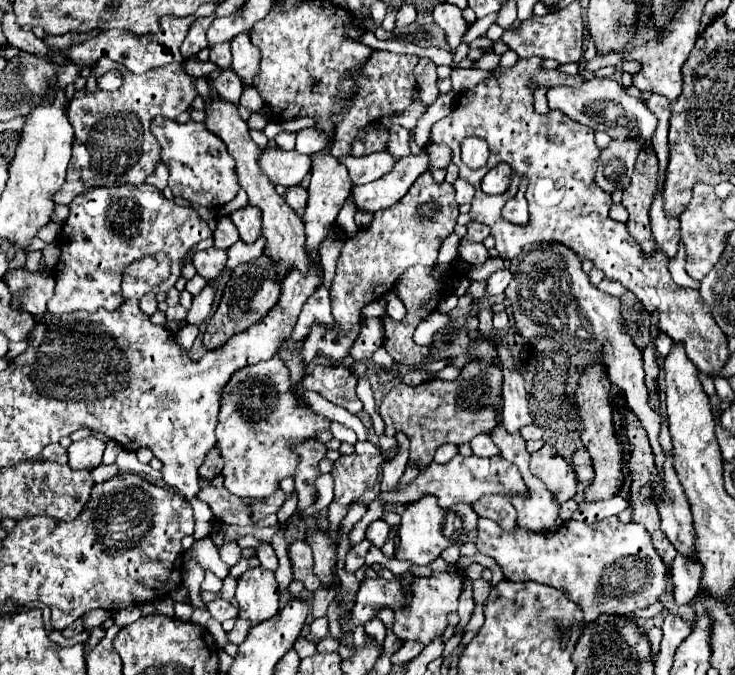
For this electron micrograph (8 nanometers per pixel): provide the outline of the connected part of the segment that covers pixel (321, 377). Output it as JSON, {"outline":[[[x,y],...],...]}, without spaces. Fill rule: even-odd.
{"outline":[[[317,366],[305,376],[303,386],[319,392],[333,404],[347,408],[351,414],[359,414],[363,410],[363,404],[355,394],[357,376],[345,366]]]}

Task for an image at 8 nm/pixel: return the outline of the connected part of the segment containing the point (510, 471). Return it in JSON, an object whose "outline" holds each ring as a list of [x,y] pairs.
{"outline":[[[457,454],[451,462],[447,464],[429,464],[425,472],[421,472],[411,484],[399,484],[399,490],[389,492],[383,496],[383,500],[387,504],[409,504],[415,502],[419,496],[423,494],[435,494],[439,498],[439,506],[449,508],[453,504],[475,504],[479,498],[483,496],[529,496],[529,490],[525,488],[525,482],[519,474],[519,468],[501,458],[501,456],[493,456],[493,458],[479,458],[479,456],[461,456]]]}

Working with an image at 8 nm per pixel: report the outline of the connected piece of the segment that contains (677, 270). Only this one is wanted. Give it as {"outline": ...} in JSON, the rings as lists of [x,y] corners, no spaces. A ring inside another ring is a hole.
{"outline":[[[681,244],[677,256],[675,256],[675,258],[671,260],[671,264],[669,264],[669,272],[671,272],[673,280],[675,280],[675,284],[679,284],[679,286],[683,286],[683,288],[695,288],[695,290],[697,290],[697,288],[699,288],[699,282],[695,282],[695,280],[691,280],[691,278],[687,276],[683,264],[685,264],[685,252],[683,252],[683,244]]]}

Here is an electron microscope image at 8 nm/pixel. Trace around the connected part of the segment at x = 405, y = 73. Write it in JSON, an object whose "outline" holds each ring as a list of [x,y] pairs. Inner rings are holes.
{"outline":[[[375,52],[369,58],[369,62],[363,70],[369,80],[359,82],[359,90],[353,98],[353,106],[351,106],[349,114],[343,116],[341,120],[337,120],[337,126],[335,126],[337,130],[335,130],[335,142],[333,142],[331,152],[337,158],[351,154],[353,140],[361,128],[369,126],[371,122],[379,122],[385,116],[393,116],[397,112],[403,112],[413,102],[413,90],[415,90],[413,68],[417,66],[417,60],[419,60],[417,56],[393,54],[393,52]]]}

